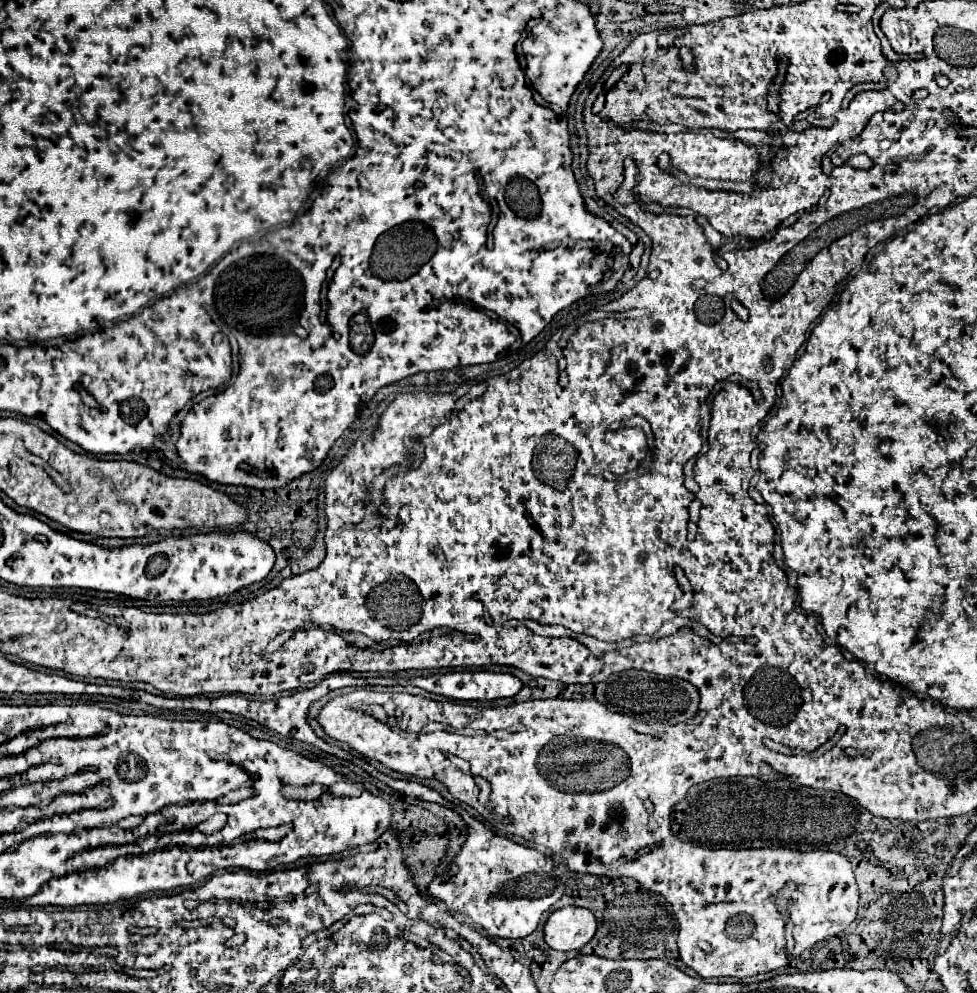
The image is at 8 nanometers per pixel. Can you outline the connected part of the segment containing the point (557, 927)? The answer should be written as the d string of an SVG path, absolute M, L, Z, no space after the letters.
M565 906L555 910L545 922L545 942L553 950L579 950L597 932L597 920L591 910L581 906Z

